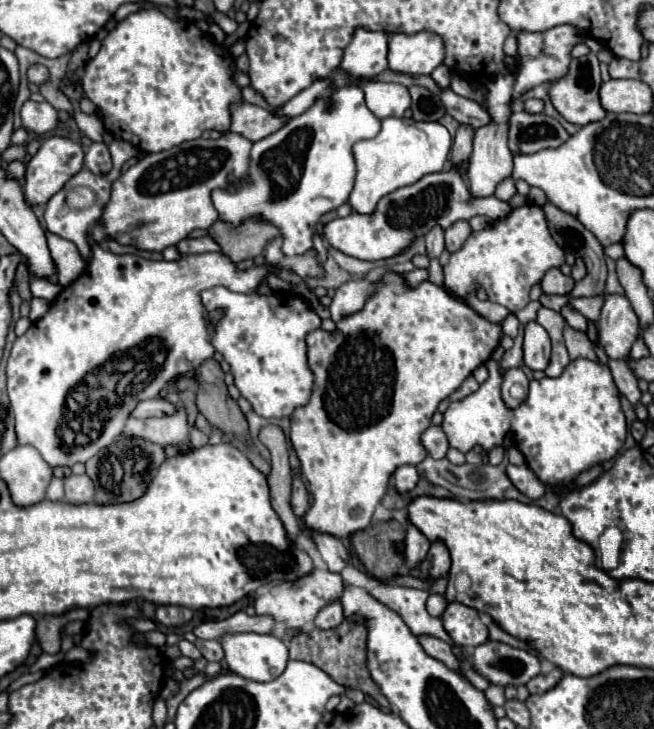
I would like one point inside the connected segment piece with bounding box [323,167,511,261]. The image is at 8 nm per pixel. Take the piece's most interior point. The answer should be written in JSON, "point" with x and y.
{"point":[442,198]}

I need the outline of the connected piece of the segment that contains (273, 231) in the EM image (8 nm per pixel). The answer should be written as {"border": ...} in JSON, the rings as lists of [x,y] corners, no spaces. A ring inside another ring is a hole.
{"border":[[[259,217],[245,219],[241,225],[217,221],[209,233],[221,245],[221,251],[235,263],[257,257],[263,253],[265,243],[279,235],[279,229]]]}

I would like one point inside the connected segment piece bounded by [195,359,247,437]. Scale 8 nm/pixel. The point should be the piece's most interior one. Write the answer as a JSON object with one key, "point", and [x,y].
{"point":[221,410]}

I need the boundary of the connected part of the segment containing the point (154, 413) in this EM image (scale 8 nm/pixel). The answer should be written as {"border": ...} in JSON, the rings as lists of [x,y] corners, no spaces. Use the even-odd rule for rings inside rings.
{"border":[[[147,399],[131,411],[131,417],[163,417],[165,413],[173,413],[173,409],[175,405],[165,399]]]}

